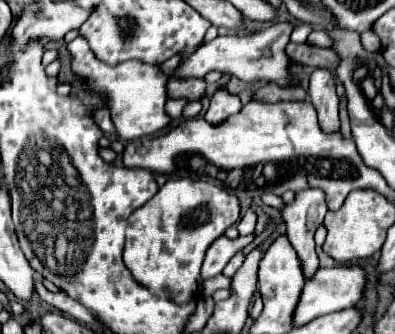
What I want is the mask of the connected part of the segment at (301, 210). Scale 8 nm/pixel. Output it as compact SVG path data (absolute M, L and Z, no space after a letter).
M313 187L303 189L291 203L285 203L279 211L287 227L287 237L303 263L305 277L311 277L319 267L315 253L315 231L327 215L325 193Z

